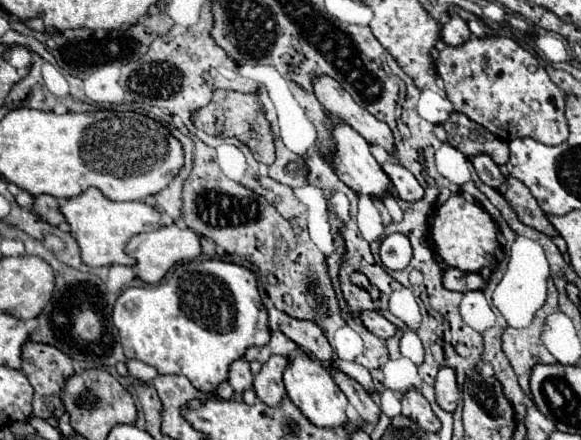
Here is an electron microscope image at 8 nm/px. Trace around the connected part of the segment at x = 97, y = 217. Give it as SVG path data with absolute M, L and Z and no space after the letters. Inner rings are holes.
M91 187L87 189L83 195L79 197L71 197L61 201L61 211L67 217L67 223L71 225L71 235L77 239L79 247L81 247L81 255L83 255L83 263L87 263L89 267L101 267L101 265L135 265L135 259L131 259L125 253L127 241L143 231L153 231L157 227L161 227L161 213L143 203L143 201L131 201L131 203L117 203L111 201L107 197L103 197L103 193L99 193L99 189Z

